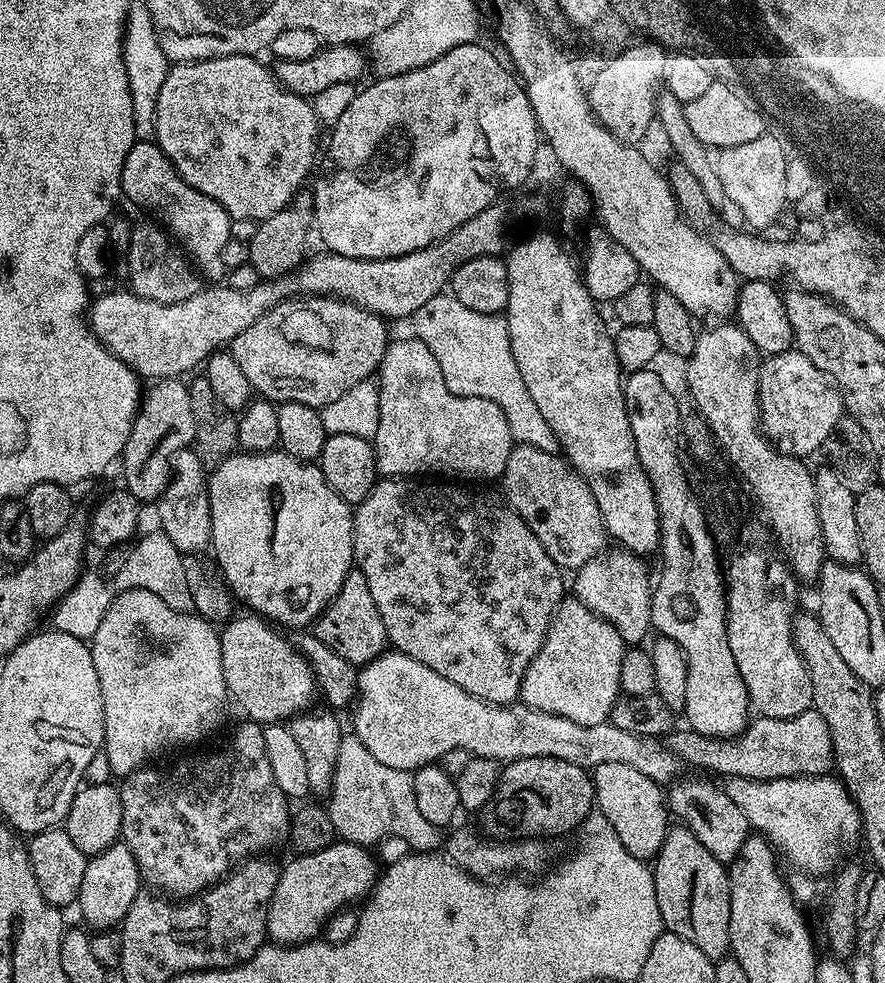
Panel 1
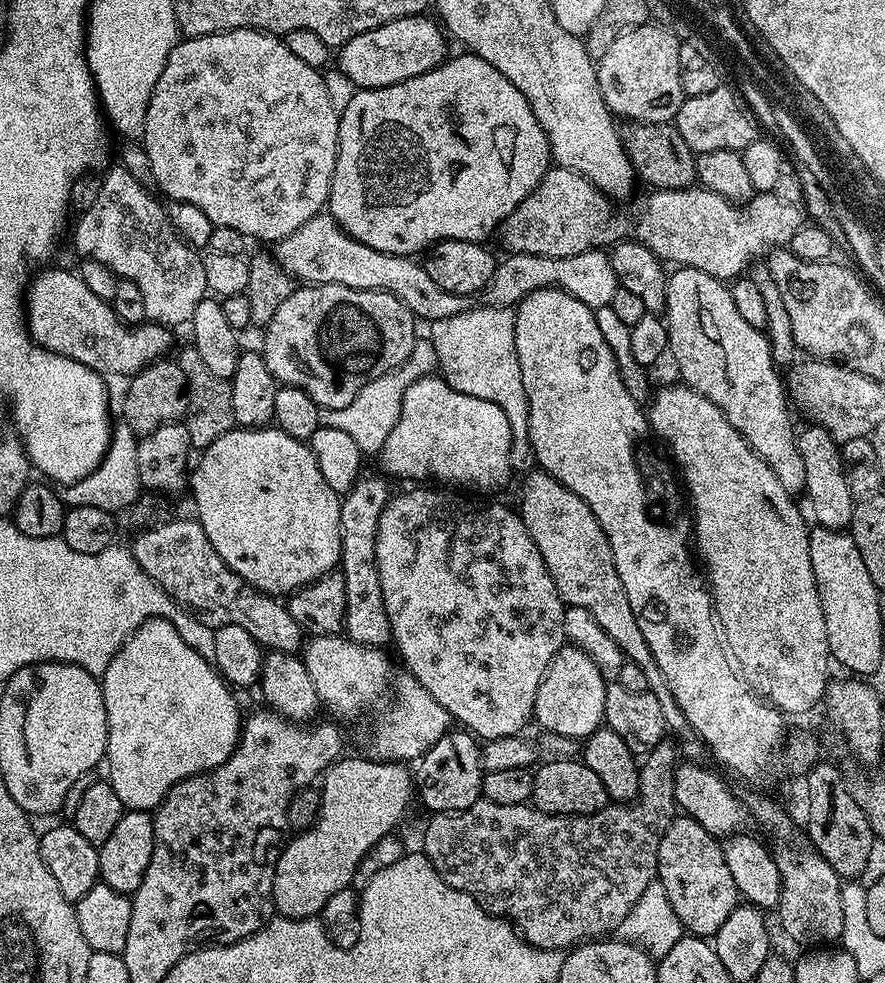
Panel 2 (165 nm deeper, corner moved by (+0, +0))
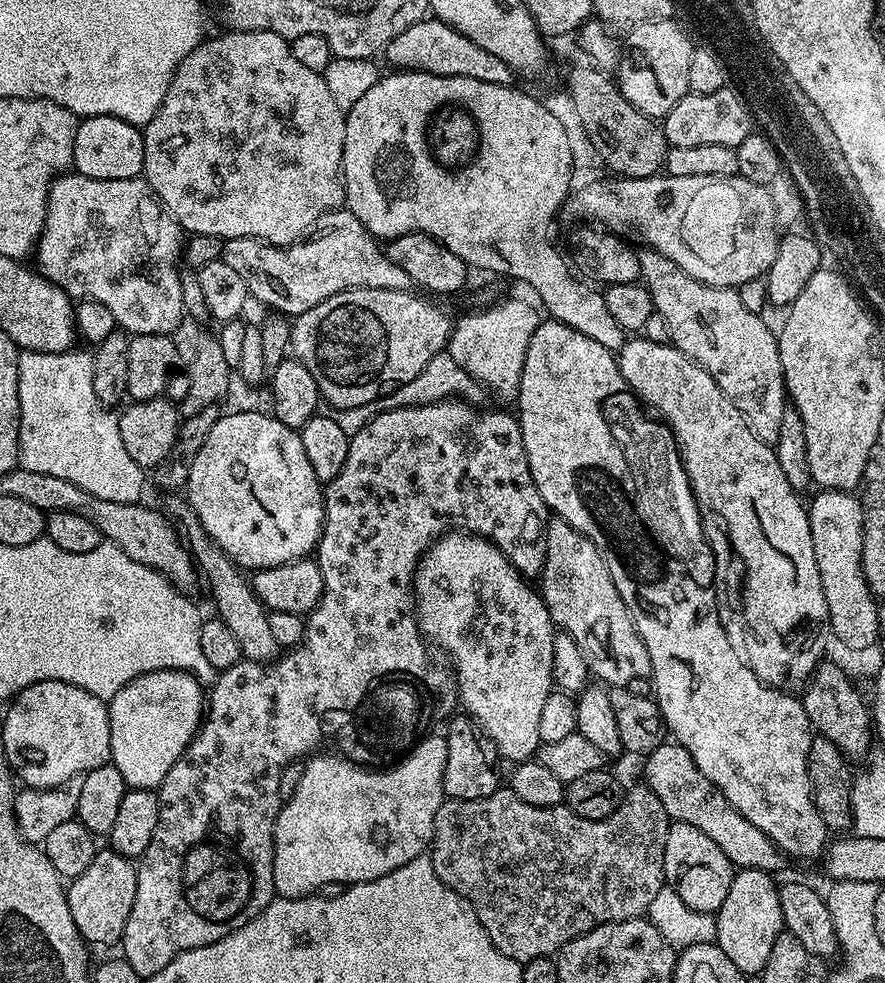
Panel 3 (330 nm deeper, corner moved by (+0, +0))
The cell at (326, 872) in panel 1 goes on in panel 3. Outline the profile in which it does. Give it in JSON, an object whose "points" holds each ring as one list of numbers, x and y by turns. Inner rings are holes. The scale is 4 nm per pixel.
{"points":[[440,734,438,736,426,736,413,747,407,756,403,757,399,762,385,767,383,770,369,770,367,767,345,760,343,755,340,754,336,754,336,756,320,756,321,754,316,754,304,764,302,782,298,782,298,790,294,790,291,798,281,803,280,813,274,826,274,886,276,887,276,896,298,898,299,896,311,896,319,893,321,890,327,889,324,888,327,884,347,886,370,882,374,878,382,878,382,874,390,874,390,870,398,870,398,866,406,866,406,862,423,856,429,851,434,832,434,814,438,814,438,810,444,805,446,799,444,795,446,742,444,736]]}

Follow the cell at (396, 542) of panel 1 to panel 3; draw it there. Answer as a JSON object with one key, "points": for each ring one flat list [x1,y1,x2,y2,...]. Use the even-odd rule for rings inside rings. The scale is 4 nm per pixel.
{"points":[[453,530,435,540,427,548,420,561,416,563,416,571,412,574,412,591,414,593,414,607,416,609,416,624,420,628,420,635,424,637,429,645,441,648,448,655,447,663,454,673,454,691,459,703,464,703,463,711,478,725,481,732,492,741,497,753,511,762,523,762,531,760,539,753,540,735,538,734,538,722,542,719,542,706,546,698,554,690,552,679,552,654,554,638,557,627,552,623,550,614,544,605,544,597,540,595,535,587,532,588,529,581,518,571,515,566,504,557,504,552,498,550,493,544,485,540,483,536,474,536,467,532]]}

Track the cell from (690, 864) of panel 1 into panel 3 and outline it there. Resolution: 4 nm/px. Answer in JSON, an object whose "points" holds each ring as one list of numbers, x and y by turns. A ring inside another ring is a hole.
{"points":[[677,820,669,823,664,851,664,878,667,887,673,888,678,898,690,906,690,910,717,912,722,902,726,902,733,875,734,866,730,858,726,858,721,848,708,835,702,834,702,830]]}

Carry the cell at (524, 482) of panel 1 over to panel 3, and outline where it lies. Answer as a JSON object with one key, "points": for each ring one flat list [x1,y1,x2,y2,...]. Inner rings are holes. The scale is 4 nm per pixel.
{"points":[[552,518,544,525,544,568,538,577,538,591,544,597,544,605,550,614,552,623,559,631,566,633,574,642,578,642,578,650,588,663,588,671,596,676,604,686,626,686,633,678,649,678,652,674,650,654,638,634,632,621,626,602,622,602,622,594,618,594,618,586,614,586,614,578,610,578,610,570,606,570,606,562,602,562,602,554,570,522]]}

